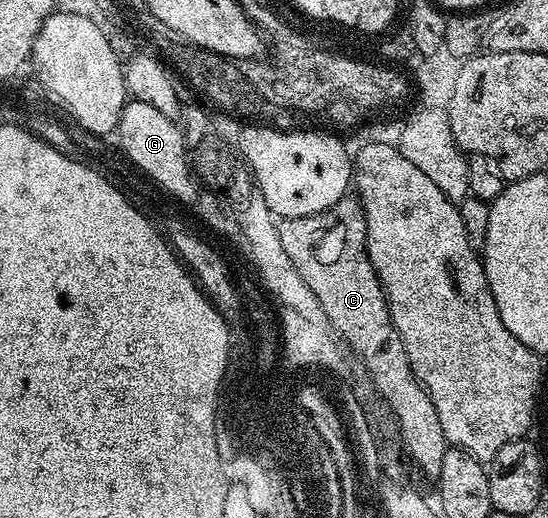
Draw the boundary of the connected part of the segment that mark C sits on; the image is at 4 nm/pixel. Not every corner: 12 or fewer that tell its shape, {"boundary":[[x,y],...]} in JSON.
{"boundary":[[359,198],[279,224],[284,255],[364,362],[404,451],[450,449],[368,256]]}

